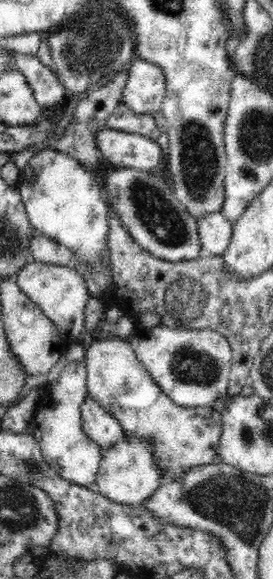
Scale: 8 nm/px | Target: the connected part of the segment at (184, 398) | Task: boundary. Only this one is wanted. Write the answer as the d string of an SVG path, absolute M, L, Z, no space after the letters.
M137 324L137 328L125 338L129 341L131 348L136 352L136 357L140 360L140 363L147 369L147 372L153 377L153 380L163 389L163 392L179 406L184 406L185 408L221 408L229 396L228 396L228 384L229 376L231 370L231 360L232 360L232 348L228 340L219 332L211 329L187 329L178 327L163 326L161 324L151 327L150 329L141 328Z

